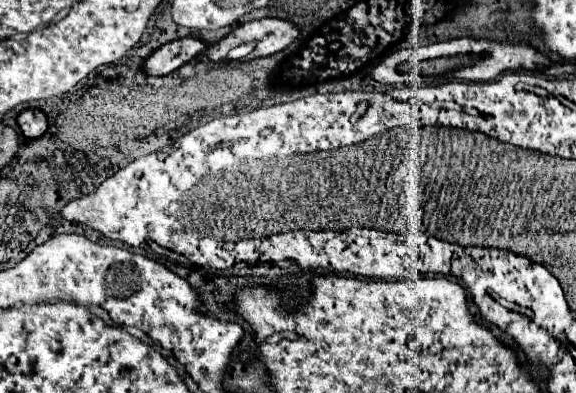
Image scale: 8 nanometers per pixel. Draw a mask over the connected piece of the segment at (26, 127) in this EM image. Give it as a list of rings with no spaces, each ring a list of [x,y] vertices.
[[[25,109],[17,121],[27,139],[37,139],[47,131],[47,115],[41,109]]]

